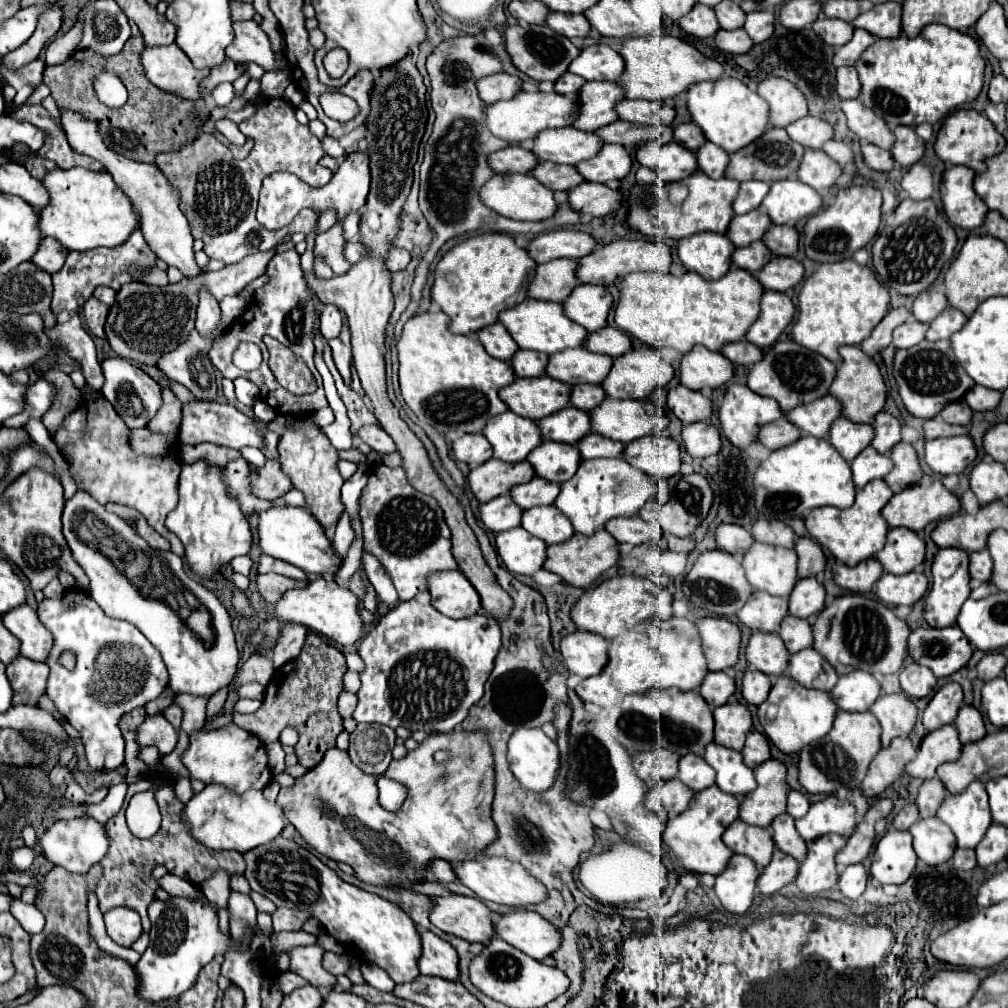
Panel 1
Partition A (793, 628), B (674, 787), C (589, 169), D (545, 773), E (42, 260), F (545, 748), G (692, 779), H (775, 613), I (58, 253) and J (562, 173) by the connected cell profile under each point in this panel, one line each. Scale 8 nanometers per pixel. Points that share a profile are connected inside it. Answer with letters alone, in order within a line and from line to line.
A
B
C
D F
E I
G
H
J

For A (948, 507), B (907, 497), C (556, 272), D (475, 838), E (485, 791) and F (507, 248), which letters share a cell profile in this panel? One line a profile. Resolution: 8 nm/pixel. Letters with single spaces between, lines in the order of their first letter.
A B
C
D E
F

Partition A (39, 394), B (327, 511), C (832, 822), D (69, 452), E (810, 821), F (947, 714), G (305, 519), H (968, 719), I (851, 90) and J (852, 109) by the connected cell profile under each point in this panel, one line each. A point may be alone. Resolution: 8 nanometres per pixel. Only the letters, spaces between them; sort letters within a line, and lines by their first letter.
A
B
C E
D
F
G
H
I
J

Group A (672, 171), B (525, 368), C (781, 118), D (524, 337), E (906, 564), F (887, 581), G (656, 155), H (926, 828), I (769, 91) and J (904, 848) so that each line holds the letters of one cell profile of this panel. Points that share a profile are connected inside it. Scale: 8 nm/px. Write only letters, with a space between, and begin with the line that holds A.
A G
B
C I
D
E
F
H
J

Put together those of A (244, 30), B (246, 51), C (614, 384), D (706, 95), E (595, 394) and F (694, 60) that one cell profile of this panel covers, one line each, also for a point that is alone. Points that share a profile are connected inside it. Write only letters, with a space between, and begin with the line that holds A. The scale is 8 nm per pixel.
A B
C
D
E
F

